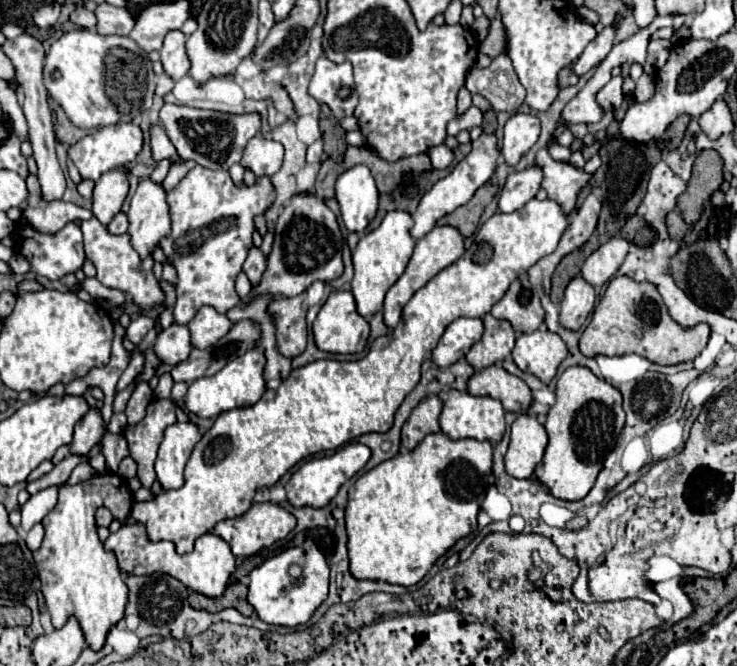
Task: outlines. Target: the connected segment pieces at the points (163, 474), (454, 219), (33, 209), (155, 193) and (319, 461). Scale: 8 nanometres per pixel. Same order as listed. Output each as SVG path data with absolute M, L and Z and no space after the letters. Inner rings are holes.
M177 422L165 430L165 436L155 460L157 480L165 490L183 486L183 468L199 438L201 434L197 426L191 422L185 422L185 424Z
M493 182L483 184L467 204L463 204L455 212L443 216L437 222L437 226L453 226L453 228L457 228L461 232L461 236L465 236L465 238L473 236L485 206L493 200L495 194L497 194L497 186Z
M35 174L27 176L27 188L29 188L29 200L25 206L25 218L29 224L43 232L43 234L55 234L65 224L76 219L89 220L93 216L91 210L78 207L69 202L39 202L39 182Z
M145 178L139 182L129 206L129 236L133 248L145 258L171 232L167 190L163 184Z
M351 442L343 448L339 448L335 454L331 456L323 456L323 458L313 458L307 460L293 476L291 480L285 484L287 490L287 500L291 506L295 508L303 508L303 506L311 506L311 508L323 508L329 504L331 498L335 498L337 490L341 488L341 484L345 484L353 474L357 474L369 460L371 452L367 446L359 444L359 442Z

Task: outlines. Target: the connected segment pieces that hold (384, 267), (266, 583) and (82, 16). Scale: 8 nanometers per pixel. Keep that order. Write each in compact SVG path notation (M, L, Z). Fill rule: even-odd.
M389 212L381 226L369 234L363 234L355 252L353 252L353 266L355 266L355 276L351 280L351 292L357 304L357 312L363 318L373 316L383 308L383 298L385 292L399 280L403 274L411 254L415 240L411 238L409 230L413 226L413 218L407 212Z
M305 542L299 548L287 548L285 552L265 560L259 568L255 568L249 574L249 604L255 608L257 616L267 624L277 626L299 626L305 624L313 612L321 606L321 602L327 598L329 590L329 566L325 562L325 556L319 552L319 548L313 542ZM289 566L301 566L303 574L301 578L291 578Z
M83 6L75 8L75 10L71 12L71 18L69 18L69 20L71 20L73 24L81 26L81 28L87 28L87 30L95 30L95 26L97 26L97 18L95 18L95 14L93 14L91 10L83 8Z

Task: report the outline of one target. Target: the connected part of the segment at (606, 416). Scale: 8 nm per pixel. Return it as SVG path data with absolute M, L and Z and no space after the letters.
M571 366L557 380L557 402L551 406L545 422L549 444L535 476L555 498L581 500L593 488L607 454L615 448L617 436L625 426L623 398L617 388L597 378L589 368Z

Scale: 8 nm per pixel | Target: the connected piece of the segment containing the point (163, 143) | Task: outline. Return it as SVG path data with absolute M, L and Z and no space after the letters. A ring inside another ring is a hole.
M153 126L151 128L151 150L153 150L153 158L159 162L161 158L171 158L173 162L179 162L179 156L173 148L173 144L169 142L165 128L163 126Z

